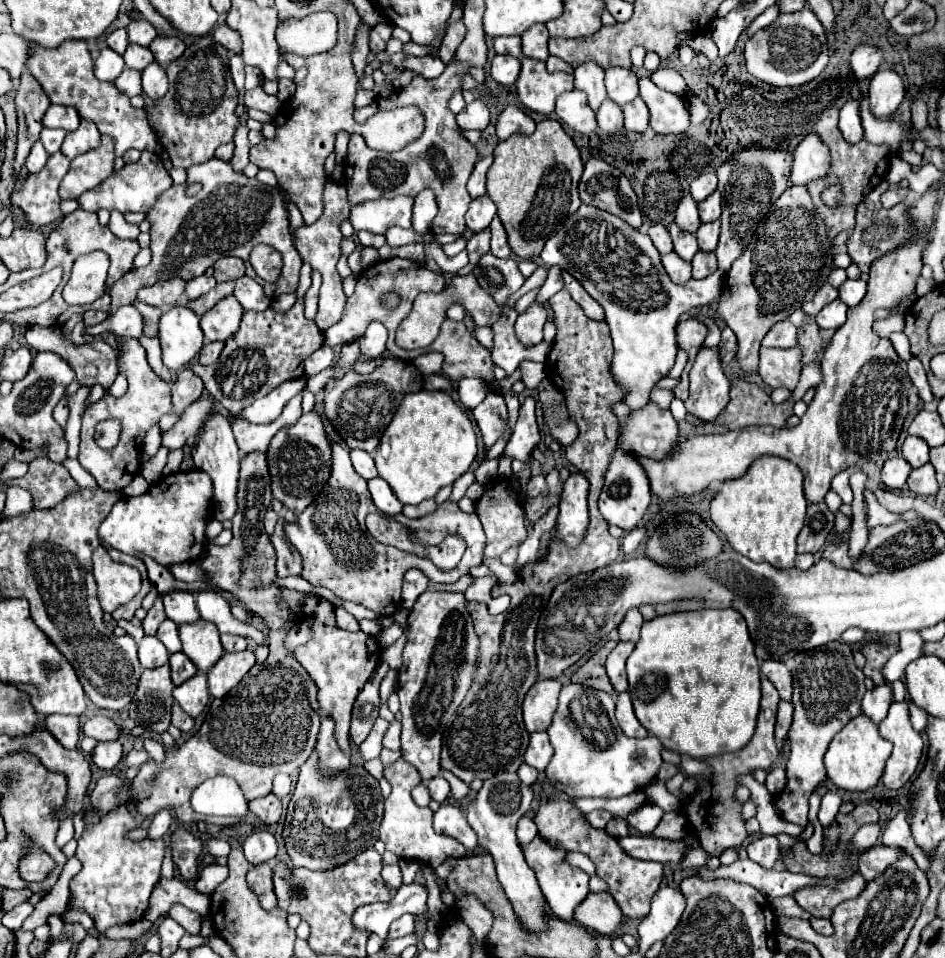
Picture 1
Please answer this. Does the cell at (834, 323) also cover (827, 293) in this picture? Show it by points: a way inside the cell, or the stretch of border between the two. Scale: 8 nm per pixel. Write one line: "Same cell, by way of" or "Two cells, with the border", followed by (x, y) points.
Two cells, with the border (814, 320), (815, 316), (818, 315), (818, 313), (826, 305), (828, 305), (828, 303), (832, 303), (834, 299), (839, 298)

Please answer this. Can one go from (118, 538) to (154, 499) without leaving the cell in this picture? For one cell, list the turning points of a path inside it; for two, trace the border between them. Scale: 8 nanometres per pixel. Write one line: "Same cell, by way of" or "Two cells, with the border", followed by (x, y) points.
Same cell, by way of (127, 526)

